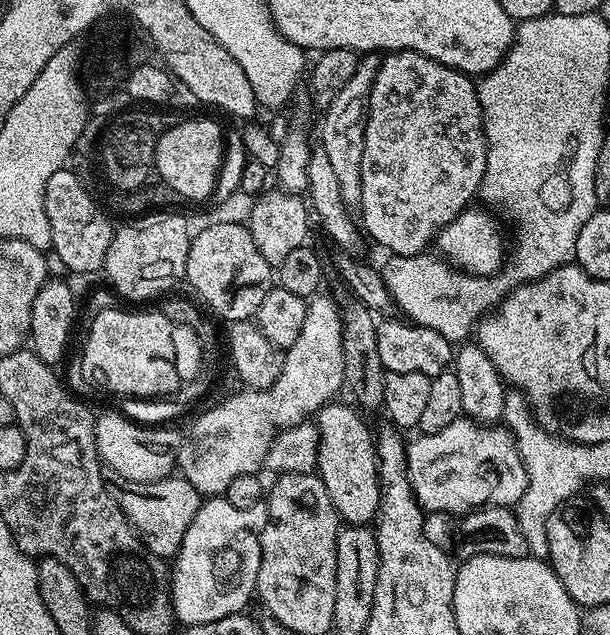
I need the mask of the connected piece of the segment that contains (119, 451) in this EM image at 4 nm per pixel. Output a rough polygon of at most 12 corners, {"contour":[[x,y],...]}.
{"contour":[[99,413],[106,468],[137,483],[176,472],[175,427]]}

